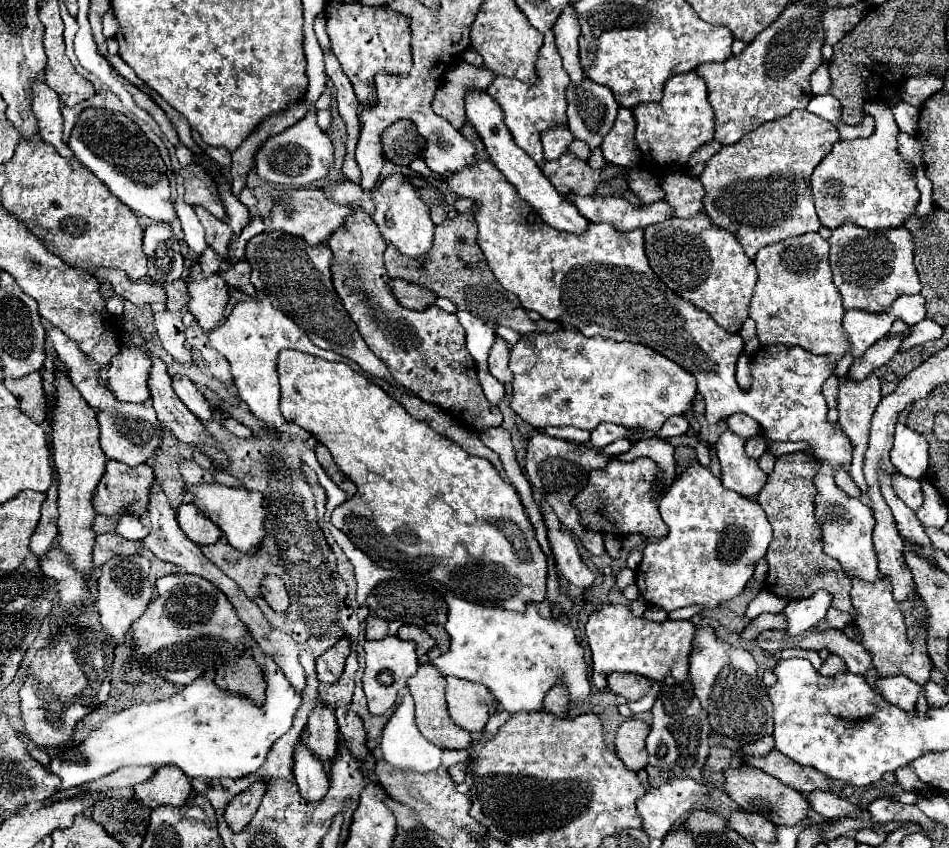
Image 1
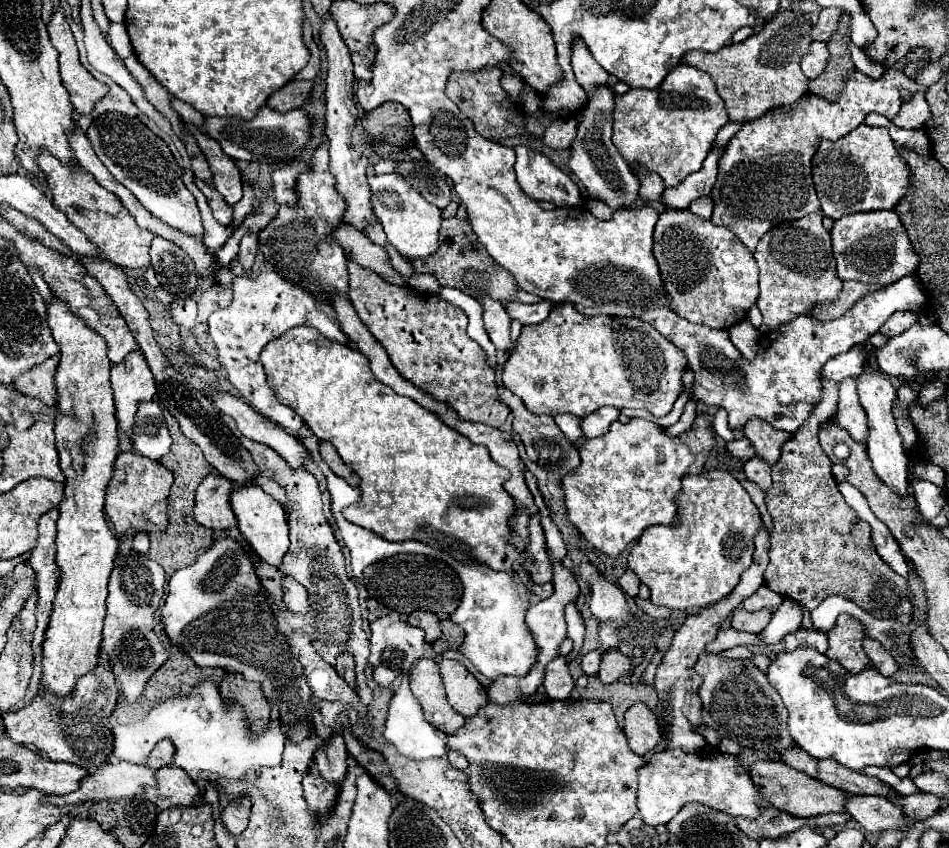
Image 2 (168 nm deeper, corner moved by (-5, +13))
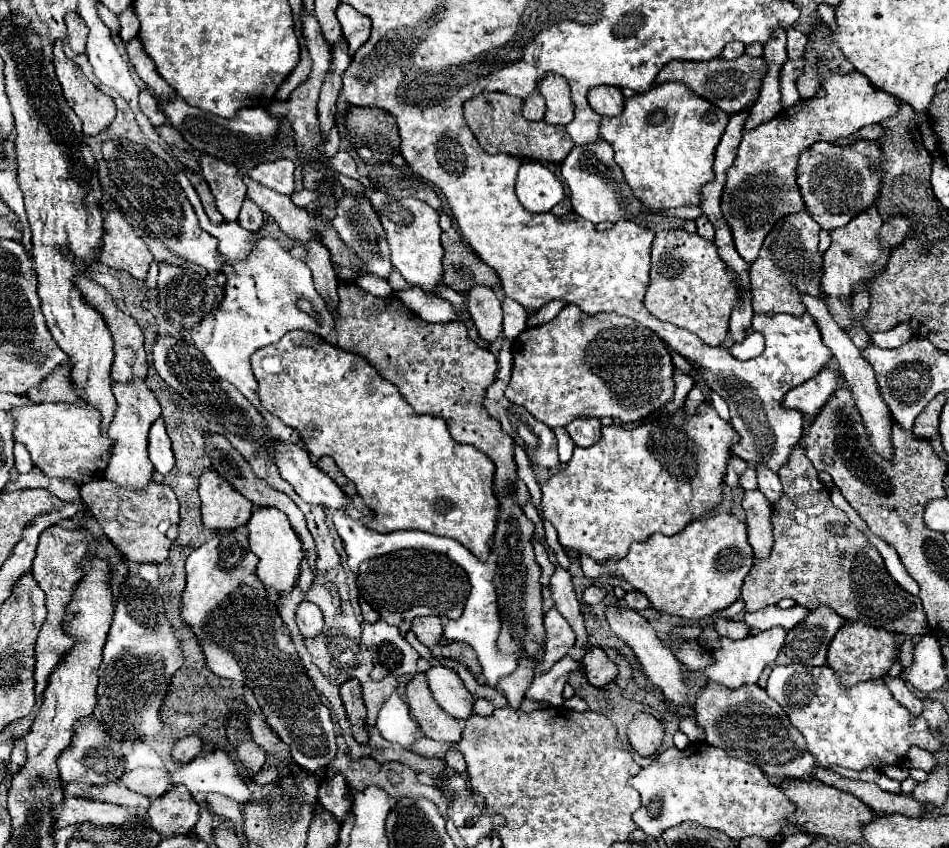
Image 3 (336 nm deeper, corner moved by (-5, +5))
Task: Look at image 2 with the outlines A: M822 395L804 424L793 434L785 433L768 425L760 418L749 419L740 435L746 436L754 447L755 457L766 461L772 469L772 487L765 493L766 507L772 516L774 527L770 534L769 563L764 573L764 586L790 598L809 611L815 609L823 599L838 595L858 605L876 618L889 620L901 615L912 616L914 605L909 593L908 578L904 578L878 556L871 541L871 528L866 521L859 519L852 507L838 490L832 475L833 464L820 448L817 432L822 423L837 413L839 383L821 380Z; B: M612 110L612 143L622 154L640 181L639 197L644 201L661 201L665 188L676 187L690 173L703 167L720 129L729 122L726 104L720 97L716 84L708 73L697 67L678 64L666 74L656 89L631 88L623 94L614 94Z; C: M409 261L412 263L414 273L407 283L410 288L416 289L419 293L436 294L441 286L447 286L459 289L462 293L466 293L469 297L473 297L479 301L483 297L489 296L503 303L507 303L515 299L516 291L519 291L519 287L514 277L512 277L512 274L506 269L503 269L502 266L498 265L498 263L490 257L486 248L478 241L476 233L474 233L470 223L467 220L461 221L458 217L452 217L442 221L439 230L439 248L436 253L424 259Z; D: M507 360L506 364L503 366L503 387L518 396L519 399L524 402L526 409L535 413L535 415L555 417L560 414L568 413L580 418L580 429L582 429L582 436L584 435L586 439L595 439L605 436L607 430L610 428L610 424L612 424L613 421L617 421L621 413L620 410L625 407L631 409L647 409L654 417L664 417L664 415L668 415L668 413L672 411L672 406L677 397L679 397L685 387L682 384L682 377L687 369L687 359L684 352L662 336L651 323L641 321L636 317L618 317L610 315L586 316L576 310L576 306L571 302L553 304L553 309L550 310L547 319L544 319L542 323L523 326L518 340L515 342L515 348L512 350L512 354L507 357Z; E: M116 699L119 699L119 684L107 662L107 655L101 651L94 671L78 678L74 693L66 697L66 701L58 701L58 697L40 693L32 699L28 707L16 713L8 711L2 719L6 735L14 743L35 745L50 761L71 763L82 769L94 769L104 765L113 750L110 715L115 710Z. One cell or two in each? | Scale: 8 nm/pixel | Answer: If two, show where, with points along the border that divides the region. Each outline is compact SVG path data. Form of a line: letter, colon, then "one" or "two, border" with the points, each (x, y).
A: two, border (792, 434), (781, 446), (778, 459), (771, 466)
B: two, border (636, 172), (641, 166), (651, 172), (655, 172), (661, 178), (665, 187)
C: two, border (414, 272), (430, 274), (441, 285)
D: two, border (619, 410), (614, 406), (602, 405), (580, 418)
E: one

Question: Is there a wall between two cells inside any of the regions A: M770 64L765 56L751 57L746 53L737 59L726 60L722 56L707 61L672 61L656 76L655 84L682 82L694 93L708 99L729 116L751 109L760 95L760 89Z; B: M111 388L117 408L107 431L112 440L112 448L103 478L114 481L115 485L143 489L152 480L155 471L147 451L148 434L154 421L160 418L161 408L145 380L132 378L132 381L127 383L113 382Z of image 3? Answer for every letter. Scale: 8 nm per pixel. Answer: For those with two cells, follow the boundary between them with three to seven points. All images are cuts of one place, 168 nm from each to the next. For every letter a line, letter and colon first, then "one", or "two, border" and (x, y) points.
A: one
B: one

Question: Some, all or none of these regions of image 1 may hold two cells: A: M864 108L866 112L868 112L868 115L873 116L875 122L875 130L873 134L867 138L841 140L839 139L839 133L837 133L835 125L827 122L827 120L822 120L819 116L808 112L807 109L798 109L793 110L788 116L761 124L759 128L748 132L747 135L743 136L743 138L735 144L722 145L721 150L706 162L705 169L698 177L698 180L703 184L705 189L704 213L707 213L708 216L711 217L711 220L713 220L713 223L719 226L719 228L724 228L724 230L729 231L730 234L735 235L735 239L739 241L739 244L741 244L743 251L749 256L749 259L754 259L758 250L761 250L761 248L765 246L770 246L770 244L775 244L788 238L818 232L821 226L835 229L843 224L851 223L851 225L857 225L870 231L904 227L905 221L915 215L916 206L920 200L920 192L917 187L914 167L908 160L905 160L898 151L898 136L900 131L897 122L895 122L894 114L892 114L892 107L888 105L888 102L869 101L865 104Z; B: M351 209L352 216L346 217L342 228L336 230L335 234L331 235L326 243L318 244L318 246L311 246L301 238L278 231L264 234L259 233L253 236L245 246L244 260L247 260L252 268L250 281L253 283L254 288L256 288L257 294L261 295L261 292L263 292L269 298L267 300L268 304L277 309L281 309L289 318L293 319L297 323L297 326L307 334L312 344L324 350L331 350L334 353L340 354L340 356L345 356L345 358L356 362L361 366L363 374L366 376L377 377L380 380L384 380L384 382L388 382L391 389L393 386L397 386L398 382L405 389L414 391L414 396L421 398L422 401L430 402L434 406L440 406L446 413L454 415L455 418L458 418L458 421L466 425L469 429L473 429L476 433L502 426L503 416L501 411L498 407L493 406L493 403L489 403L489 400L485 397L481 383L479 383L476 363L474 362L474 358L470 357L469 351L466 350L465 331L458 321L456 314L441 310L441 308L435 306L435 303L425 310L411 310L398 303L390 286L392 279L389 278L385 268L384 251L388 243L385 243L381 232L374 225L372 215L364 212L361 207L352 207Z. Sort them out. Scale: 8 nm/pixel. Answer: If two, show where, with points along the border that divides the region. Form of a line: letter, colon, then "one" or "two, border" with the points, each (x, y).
A: two, border (839, 140), (820, 160), (810, 175), (810, 191), (812, 193), (814, 209), (822, 225)
B: two, border (326, 242), (331, 251), (332, 286), (340, 302), (366, 345), (397, 381)

